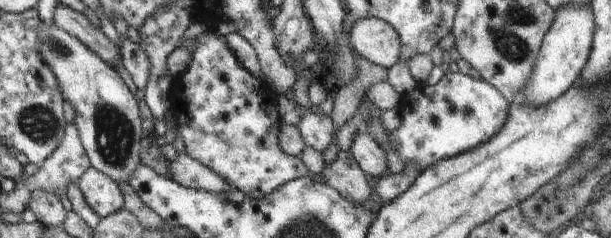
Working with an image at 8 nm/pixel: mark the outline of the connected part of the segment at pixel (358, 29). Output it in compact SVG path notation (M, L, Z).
M377 18L357 20L349 32L349 41L361 57L389 69L398 62L401 38L390 24Z

